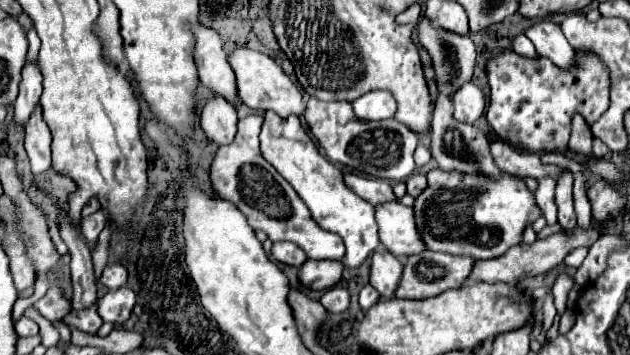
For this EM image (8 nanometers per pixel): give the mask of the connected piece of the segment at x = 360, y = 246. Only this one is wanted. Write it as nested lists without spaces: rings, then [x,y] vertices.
[[[276,112],[264,114],[264,126],[260,132],[260,144],[264,158],[278,170],[282,178],[286,178],[292,188],[300,194],[300,198],[306,202],[312,218],[320,228],[338,234],[346,244],[346,256],[342,260],[346,270],[358,268],[380,244],[378,240],[378,228],[374,220],[374,206],[354,192],[346,188],[342,180],[342,172],[328,162],[314,146],[310,136],[304,132],[298,116],[280,118]]]

